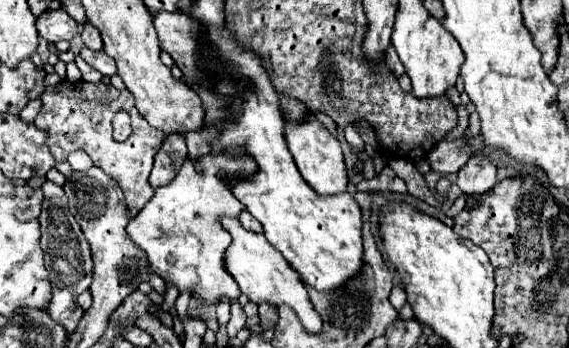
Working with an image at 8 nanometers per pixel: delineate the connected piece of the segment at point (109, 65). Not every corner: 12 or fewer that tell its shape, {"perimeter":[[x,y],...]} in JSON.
{"perimeter":[[89,51],[81,55],[93,69],[111,77],[117,73],[115,61],[105,51]]}

